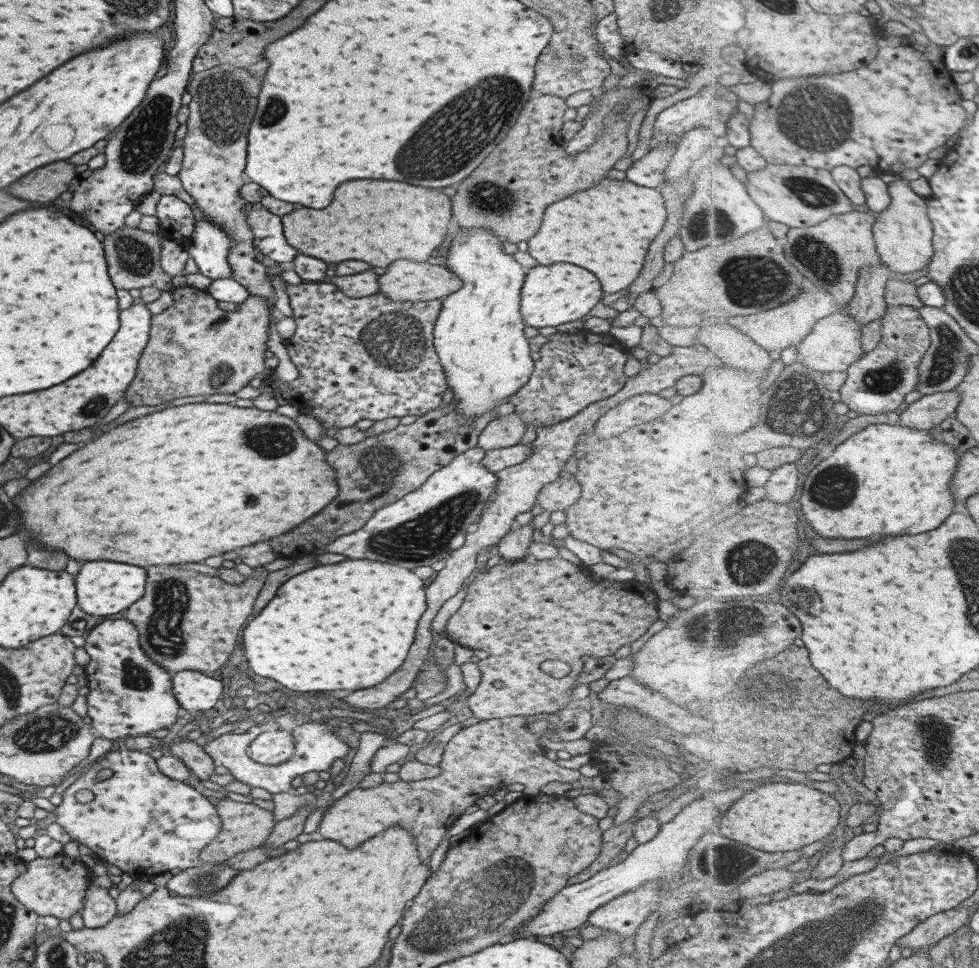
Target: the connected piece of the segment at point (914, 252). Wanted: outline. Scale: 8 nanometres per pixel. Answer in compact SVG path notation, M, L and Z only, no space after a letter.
M897 179L888 184L892 202L884 212L877 214L874 238L878 252L886 266L899 274L911 274L925 270L934 258L934 225L928 216L927 197L911 190L909 180Z

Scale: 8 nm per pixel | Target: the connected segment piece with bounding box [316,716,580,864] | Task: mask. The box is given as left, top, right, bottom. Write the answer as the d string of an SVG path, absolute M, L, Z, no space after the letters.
M511 716L479 721L473 726L460 728L442 748L438 764L441 770L437 776L415 782L382 782L365 789L355 786L333 801L316 831L321 837L353 850L371 836L397 824L415 838L419 858L426 864L437 844L448 837L447 831L453 822L464 814L465 808L483 798L489 788L523 784L523 795L533 796L539 794L539 788L548 782L576 785L580 774L578 770L559 767L555 761L545 757L539 738L549 732L546 718L527 722L525 717Z

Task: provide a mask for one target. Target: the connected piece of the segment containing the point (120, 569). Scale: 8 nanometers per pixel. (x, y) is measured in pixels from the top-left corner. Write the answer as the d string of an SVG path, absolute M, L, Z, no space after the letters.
M85 562L75 576L77 607L91 616L109 616L123 612L145 592L145 570L121 562Z

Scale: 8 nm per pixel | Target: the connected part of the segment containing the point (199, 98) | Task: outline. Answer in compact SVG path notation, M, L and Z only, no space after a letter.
M222 62L221 65L190 75L186 91L191 95L191 100L188 103L186 133L182 138L182 165L176 175L183 190L193 198L193 207L229 239L226 262L232 271L231 278L246 288L251 296L261 296L269 306L272 316L267 330L266 347L278 359L274 368L277 385L272 391L272 396L278 405L283 405L284 400L289 397L287 383L291 383L299 374L295 365L291 364L284 339L273 326L280 317L273 306L275 289L266 272L268 263L258 257L253 247L253 234L246 224L247 215L244 214L246 202L238 192L239 187L246 183L243 175L247 128L257 106L259 88L261 88L259 78L251 75L247 68L236 67L229 63Z

